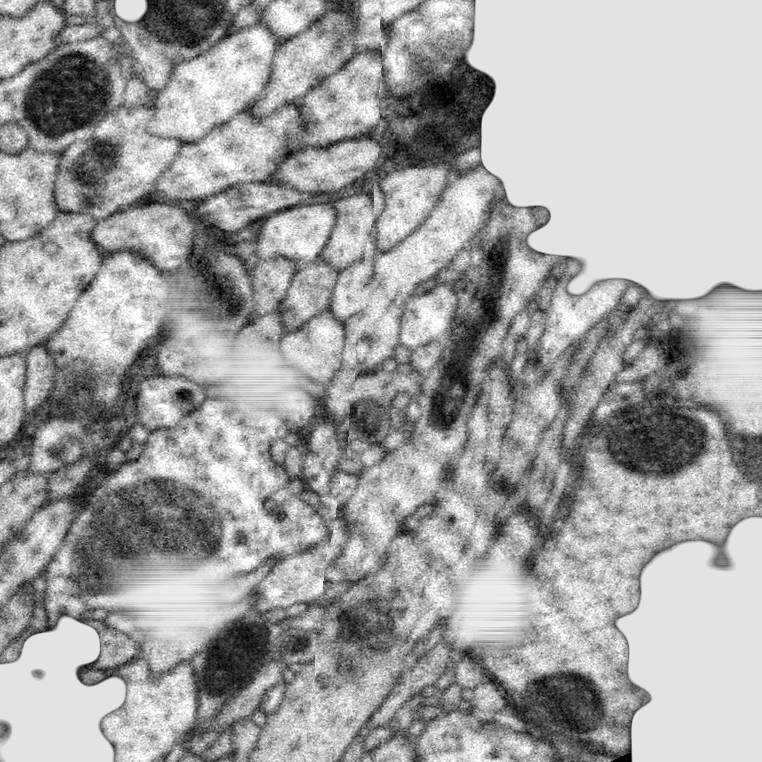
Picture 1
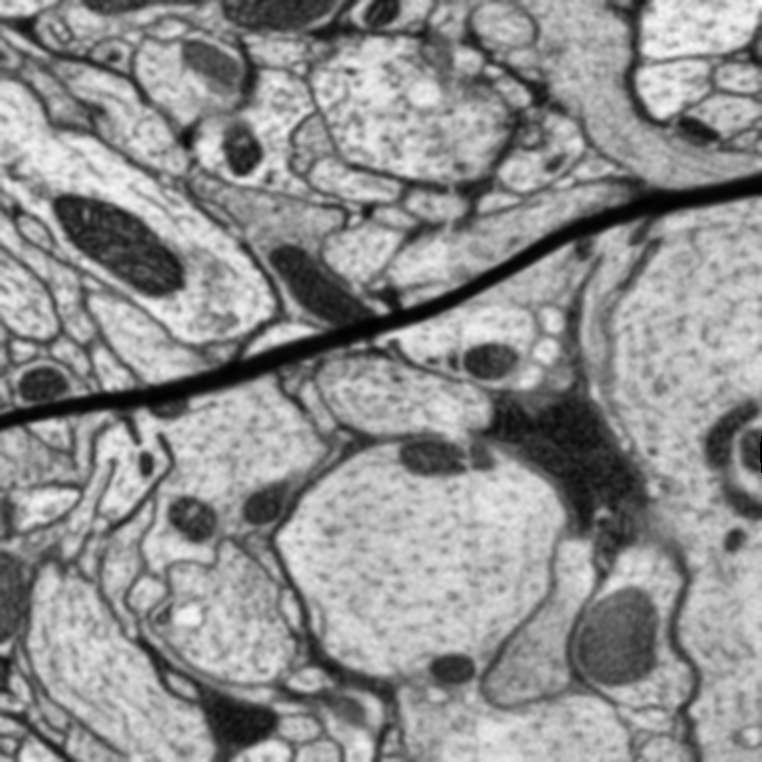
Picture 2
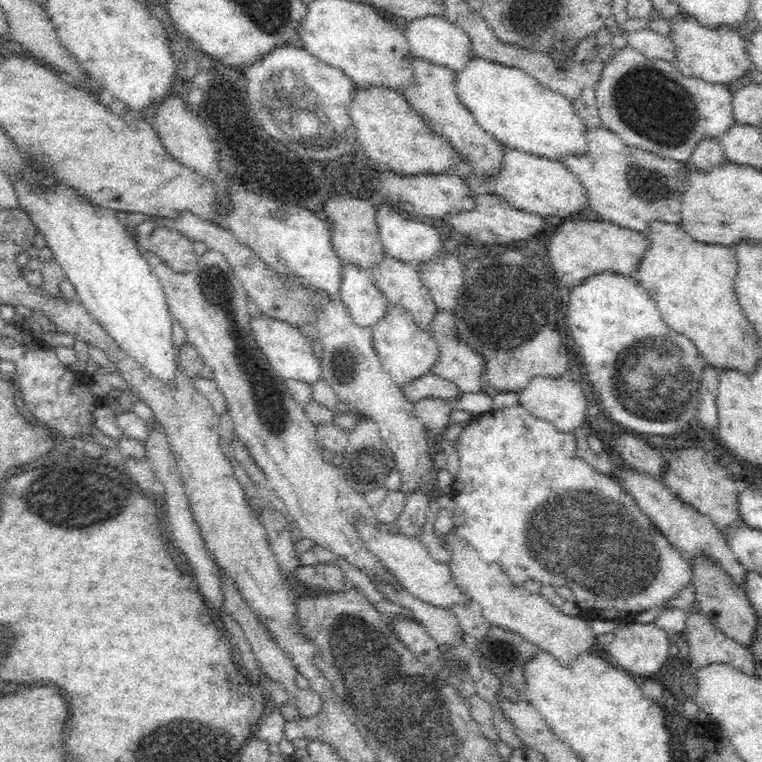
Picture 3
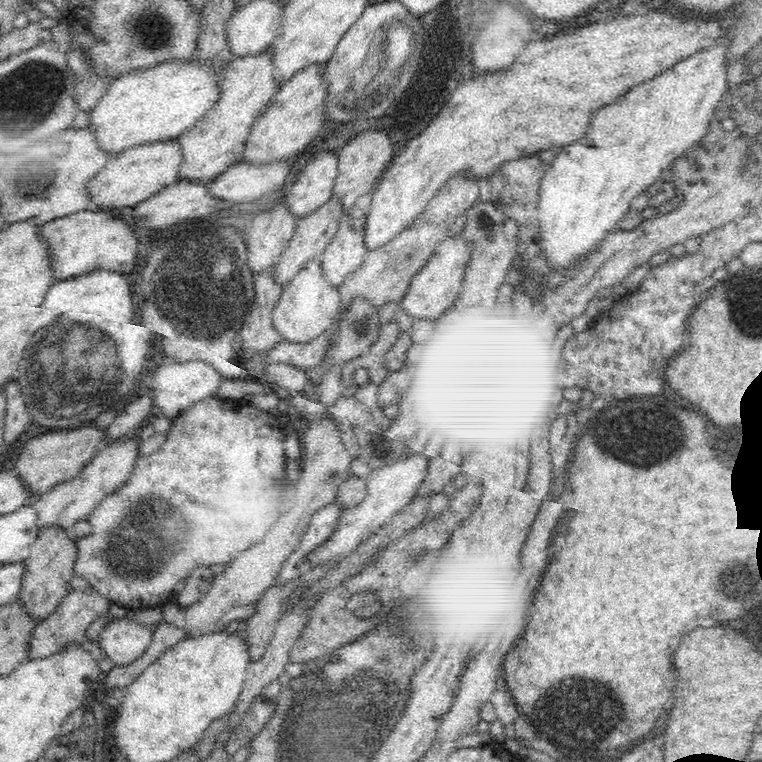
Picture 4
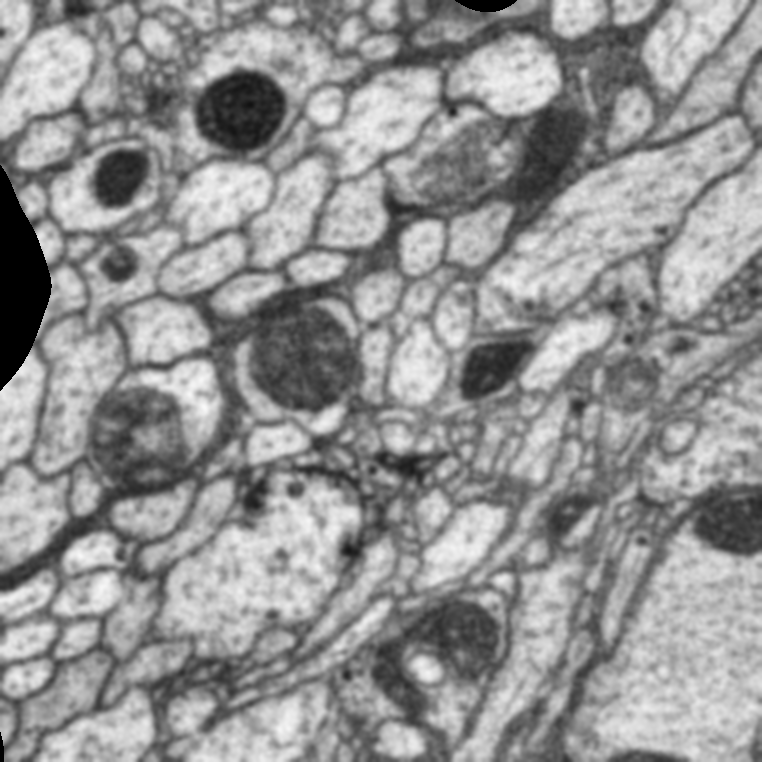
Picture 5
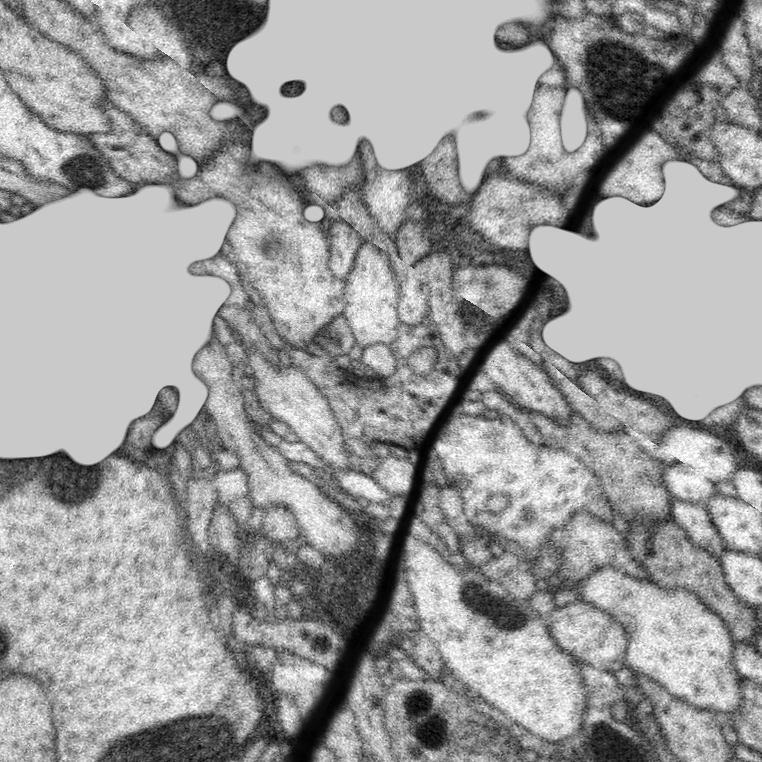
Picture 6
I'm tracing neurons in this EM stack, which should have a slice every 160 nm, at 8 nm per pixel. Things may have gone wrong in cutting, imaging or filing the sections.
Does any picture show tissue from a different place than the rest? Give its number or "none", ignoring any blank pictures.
2

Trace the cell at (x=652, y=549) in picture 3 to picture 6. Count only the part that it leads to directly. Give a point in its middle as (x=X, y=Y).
(x=544, y=485)

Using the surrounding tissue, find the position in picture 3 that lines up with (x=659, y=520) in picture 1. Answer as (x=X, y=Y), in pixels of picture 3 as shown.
(x=82, y=578)

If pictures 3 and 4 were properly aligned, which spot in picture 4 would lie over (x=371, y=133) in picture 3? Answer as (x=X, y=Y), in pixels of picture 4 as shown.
(x=332, y=97)

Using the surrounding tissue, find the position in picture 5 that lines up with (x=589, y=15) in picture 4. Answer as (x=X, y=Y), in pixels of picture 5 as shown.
(x=692, y=117)

